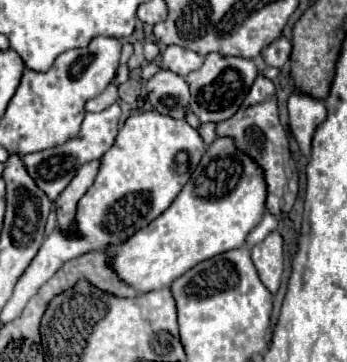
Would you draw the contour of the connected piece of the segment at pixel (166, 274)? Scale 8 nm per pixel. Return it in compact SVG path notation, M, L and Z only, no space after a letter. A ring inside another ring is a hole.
M217 137L207 147L189 183L175 197L171 207L137 231L127 243L107 249L111 265L117 275L139 293L169 287L197 263L241 247L267 211L265 195L267 183L261 167L239 151L233 139Z

